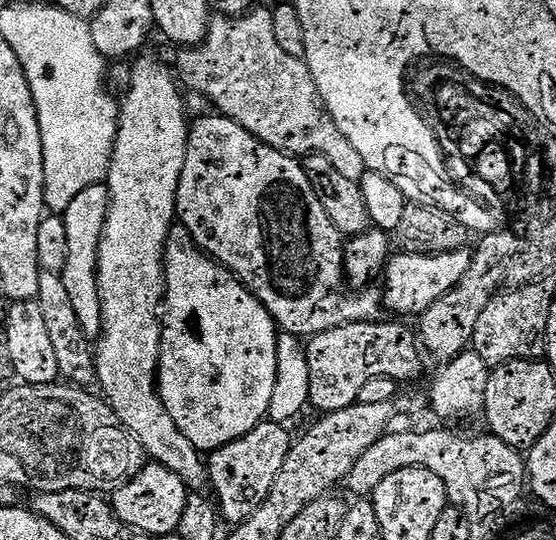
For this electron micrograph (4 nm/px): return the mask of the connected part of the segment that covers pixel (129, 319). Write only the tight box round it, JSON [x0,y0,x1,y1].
[95,62,209,492]

